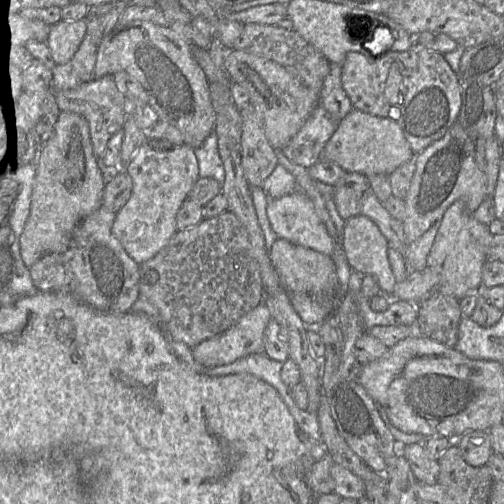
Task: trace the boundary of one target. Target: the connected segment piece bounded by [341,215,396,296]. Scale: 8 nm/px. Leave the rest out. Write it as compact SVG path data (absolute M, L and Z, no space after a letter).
M364 215L346 220L341 245L352 272L373 275L382 294L392 296L396 281L388 261L388 242L376 224Z

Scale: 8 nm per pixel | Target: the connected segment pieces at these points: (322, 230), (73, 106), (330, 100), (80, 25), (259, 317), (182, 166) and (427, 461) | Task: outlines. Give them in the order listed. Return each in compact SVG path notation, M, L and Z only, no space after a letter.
M297 189L279 199L270 200L267 205L267 217L278 238L332 256L334 251L333 239L317 214L312 200L301 190Z
M113 75L92 79L88 83L82 83L73 89L57 92L54 95L61 112L73 112L87 120L93 151L96 156L101 158L110 139L117 133L123 133L126 120L126 97L116 87Z
M330 64L329 74L325 77L320 91L320 103L337 123L353 110L342 86L341 66Z
M61 21L51 27L47 44L56 65L69 63L79 50L87 34L87 22Z
M262 301L225 332L206 339L192 349L194 360L210 368L231 363L250 354L264 353L264 332L272 318Z
M145 141L124 167L132 178L133 188L126 204L115 212L112 231L129 256L138 264L154 257L177 233L176 215L200 178L198 160L194 149L189 145L175 147L174 149L172 147L171 144L168 144L166 145L167 149L155 149Z
M423 443L400 445L400 451L409 463L418 482L435 484L438 482L439 464L426 450Z

